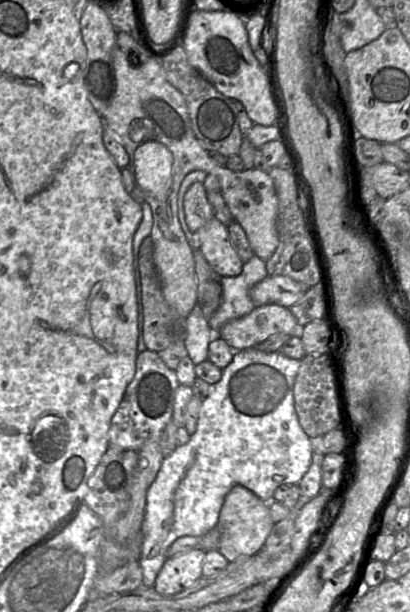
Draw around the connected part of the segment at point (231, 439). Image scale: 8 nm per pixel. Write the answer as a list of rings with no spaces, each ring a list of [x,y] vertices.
[[[256,347],[247,348],[241,351],[235,351],[231,363],[222,370],[221,379],[215,384],[210,384],[209,395],[202,401],[195,433],[191,435],[191,438],[187,444],[178,446],[169,456],[164,458],[159,472],[154,482],[148,488],[146,494],[145,514],[141,527],[143,541],[139,559],[143,572],[143,586],[154,587],[156,576],[166,560],[167,550],[177,538],[182,536],[202,537],[211,529],[216,527],[225,498],[235,485],[239,484],[244,486],[252,491],[261,500],[269,503],[273,501],[274,492],[278,487],[283,484],[298,484],[302,480],[303,476],[310,467],[314,452],[311,438],[302,429],[294,407],[293,387],[299,366],[300,360],[289,358],[281,352],[267,353],[257,349]]]

